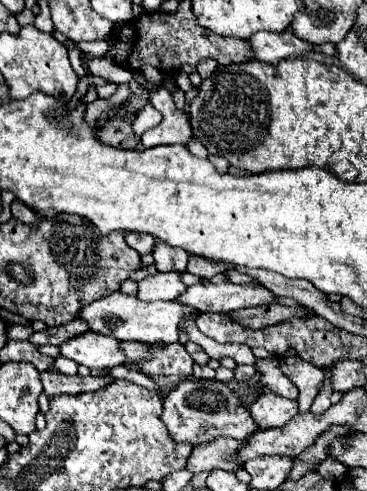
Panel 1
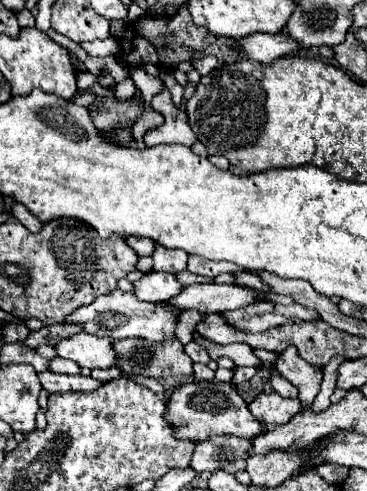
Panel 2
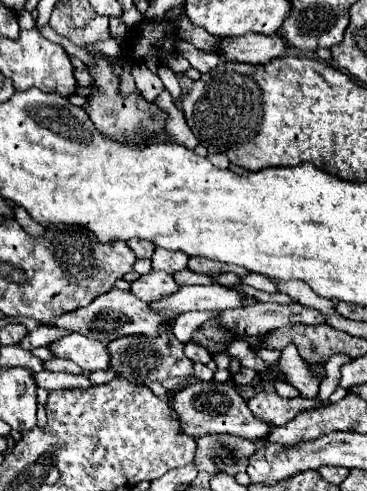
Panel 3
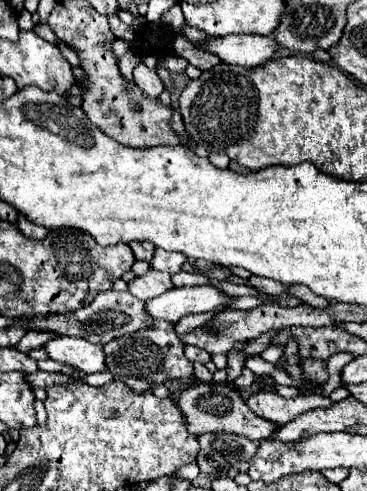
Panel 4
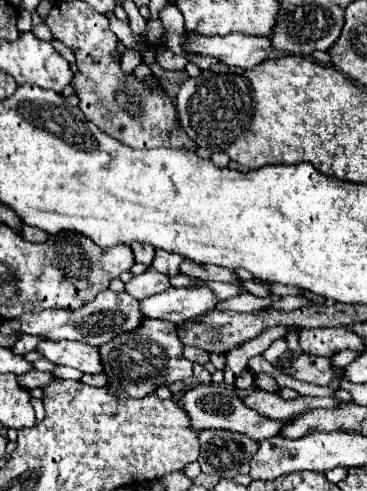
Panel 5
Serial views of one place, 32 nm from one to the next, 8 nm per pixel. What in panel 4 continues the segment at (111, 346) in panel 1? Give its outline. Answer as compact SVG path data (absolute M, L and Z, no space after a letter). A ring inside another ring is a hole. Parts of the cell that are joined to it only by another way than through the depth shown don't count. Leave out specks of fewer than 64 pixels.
M80 336L54 338L48 344L44 344L44 350L52 360L72 364L86 374L106 370L104 344L92 344L88 340L80 340Z

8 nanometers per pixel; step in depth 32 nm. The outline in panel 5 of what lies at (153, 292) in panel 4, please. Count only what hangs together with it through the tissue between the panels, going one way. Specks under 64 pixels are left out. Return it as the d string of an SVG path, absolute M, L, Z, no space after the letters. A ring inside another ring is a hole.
M152 266L140 274L140 276L134 276L128 284L126 284L126 292L132 294L134 298L138 300L144 300L144 298L150 298L150 296L156 296L164 290L170 288L170 278L156 272Z

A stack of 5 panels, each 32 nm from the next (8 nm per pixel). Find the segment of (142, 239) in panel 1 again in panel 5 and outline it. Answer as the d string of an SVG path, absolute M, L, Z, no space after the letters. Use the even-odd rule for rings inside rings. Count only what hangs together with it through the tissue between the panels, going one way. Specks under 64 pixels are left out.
M132 244L130 246L134 250L134 256L136 256L136 262L142 262L146 266L150 266L152 258L154 258L154 248L150 244Z

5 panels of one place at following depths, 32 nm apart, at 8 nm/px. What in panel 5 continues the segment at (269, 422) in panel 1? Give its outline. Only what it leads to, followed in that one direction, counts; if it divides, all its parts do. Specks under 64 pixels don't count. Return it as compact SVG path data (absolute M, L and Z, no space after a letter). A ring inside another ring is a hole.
M256 390L248 398L244 398L244 404L258 412L260 416L266 416L270 420L278 422L290 422L296 416L312 410L312 408L336 408L340 400L336 398L316 398L316 396L298 396L296 400L284 400L276 392L264 392Z

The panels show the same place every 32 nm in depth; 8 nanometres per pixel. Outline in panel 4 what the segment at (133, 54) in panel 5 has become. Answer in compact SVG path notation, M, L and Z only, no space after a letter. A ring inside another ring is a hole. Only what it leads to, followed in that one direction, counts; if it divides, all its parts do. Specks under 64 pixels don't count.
M132 50L130 52L126 52L126 56L122 56L120 58L120 62L118 62L118 66L120 66L120 72L122 76L124 76L124 80L128 83L133 82L133 69L136 64L140 62L140 56L136 56Z

